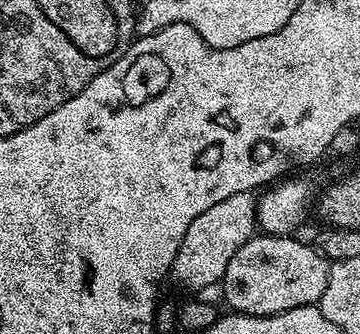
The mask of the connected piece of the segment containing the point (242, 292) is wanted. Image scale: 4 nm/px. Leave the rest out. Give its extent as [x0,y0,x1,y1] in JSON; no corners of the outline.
[222,233,330,318]

